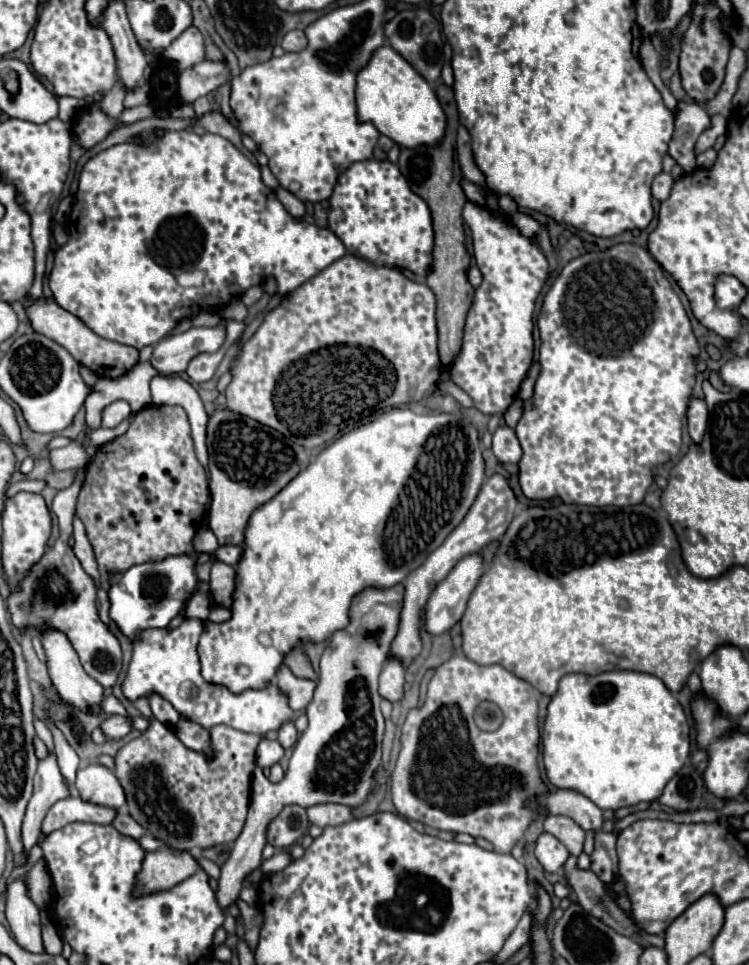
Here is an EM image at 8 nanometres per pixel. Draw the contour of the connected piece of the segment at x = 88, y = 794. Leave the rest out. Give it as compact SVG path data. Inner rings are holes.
M91 763L77 771L75 787L83 801L91 801L103 807L121 809L125 805L125 793L111 769Z

